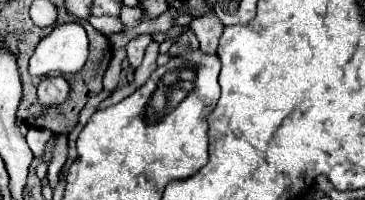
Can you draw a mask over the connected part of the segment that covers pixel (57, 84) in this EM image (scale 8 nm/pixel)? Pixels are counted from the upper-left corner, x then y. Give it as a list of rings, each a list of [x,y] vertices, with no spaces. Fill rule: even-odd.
[[[46,77],[38,87],[38,101],[42,105],[58,105],[68,99],[70,85],[64,77]]]

